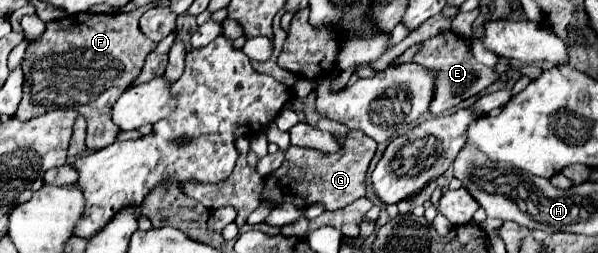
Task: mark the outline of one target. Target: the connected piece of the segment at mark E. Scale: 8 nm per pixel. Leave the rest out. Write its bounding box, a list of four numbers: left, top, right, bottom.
[413,32,499,114]

